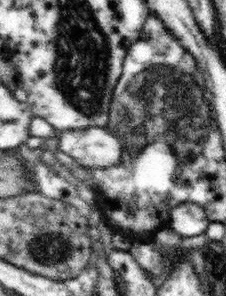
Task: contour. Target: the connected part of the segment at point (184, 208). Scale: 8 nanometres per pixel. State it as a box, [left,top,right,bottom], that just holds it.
[169,203,209,237]

